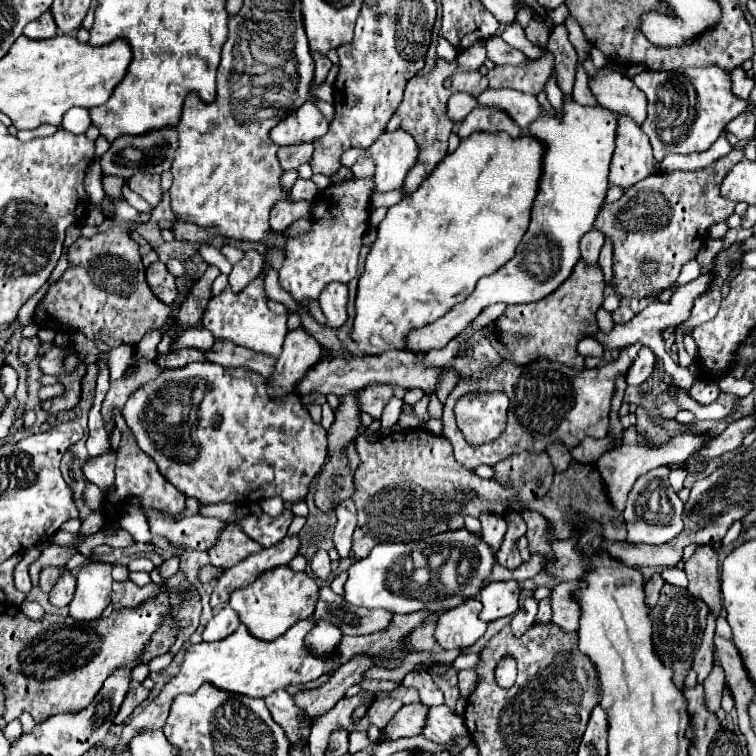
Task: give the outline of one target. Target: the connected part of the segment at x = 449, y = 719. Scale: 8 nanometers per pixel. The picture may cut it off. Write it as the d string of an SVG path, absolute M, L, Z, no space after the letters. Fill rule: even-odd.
M439 705L439 707L429 707L421 735L435 743L449 745L457 735L469 735L469 733L463 717L455 715L447 705Z

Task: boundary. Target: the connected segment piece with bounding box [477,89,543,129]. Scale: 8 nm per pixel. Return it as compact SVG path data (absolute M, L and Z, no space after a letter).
M487 89L477 97L479 105L499 105L511 113L511 119L527 129L535 119L543 115L543 107L531 93L521 93L513 89Z

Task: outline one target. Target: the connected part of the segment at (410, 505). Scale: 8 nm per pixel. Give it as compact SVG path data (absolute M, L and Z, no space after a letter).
M421 427L415 429L399 429L389 435L385 435L379 441L369 441L365 435L357 437L355 443L357 455L361 459L355 479L357 479L357 491L355 491L355 505L359 513L357 529L353 535L353 553L357 557L367 557L371 549L379 543L411 543L421 541L425 537L453 531L463 527L463 517L473 515L479 517L483 511L493 511L503 515L507 505L513 505L515 511L523 507L521 501L517 501L515 491L503 489L495 479L481 479L469 469L463 469L455 457L451 441L443 435L433 435Z

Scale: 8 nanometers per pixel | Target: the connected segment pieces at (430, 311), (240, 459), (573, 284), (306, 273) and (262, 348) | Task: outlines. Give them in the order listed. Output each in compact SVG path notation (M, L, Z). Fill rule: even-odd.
M501 131L473 133L471 137L465 137L453 153L437 163L411 197L389 207L385 219L377 227L377 241L371 245L367 255L355 299L351 337L359 343L363 353L379 355L387 349L403 349L403 335L443 317L455 303L465 301L473 293L481 277L495 273L515 255L515 249L529 227L531 207L543 173L545 151L547 147L543 141L529 135L513 139Z
M211 361L189 363L179 369L169 369L151 385L143 385L143 389L129 397L123 415L135 433L139 449L155 459L159 471L183 495L195 497L203 505L221 501L259 503L269 497L281 497L287 503L299 503L307 497L311 481L327 457L327 431L321 423L311 419L309 409L301 403L297 393L269 397L267 389L269 383L251 369L231 369ZM195 379L205 379L207 383L205 399L199 405L199 423L195 429L199 455L189 463L181 463L157 449L151 431L143 425L143 417L151 401L159 397L161 389L165 389L167 381L189 383Z
M583 259L575 265L571 277L551 295L541 301L527 305L509 305L507 311L497 319L501 337L499 341L509 347L509 361L531 363L537 355L543 355L551 361L561 361L573 369L583 369L583 357L577 353L579 339L587 337L591 329L597 329L595 311L603 303L603 271L599 263L587 265Z
M351 179L327 187L325 193L321 191L313 203L311 231L301 235L299 239L287 241L287 255L279 271L279 283L301 305L305 305L307 299L317 299L319 293L331 281L349 283L357 275L361 237L369 227L371 189L373 189L371 179ZM325 207L329 211L327 225L325 225Z
M265 265L263 273L257 279L253 279L241 293L233 293L231 287L227 287L221 295L211 297L203 313L203 327L209 329L215 335L215 339L221 339L221 341L227 339L227 341L233 341L235 345L279 357L289 329L287 329L287 315L275 315L267 307L267 293L265 293L263 279L267 277L269 269L271 267Z

